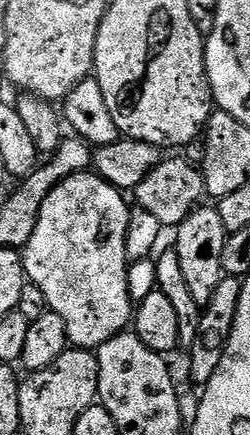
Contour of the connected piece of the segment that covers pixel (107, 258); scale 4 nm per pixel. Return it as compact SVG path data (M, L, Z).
M86 170L53 185L47 194L35 230L25 243L23 259L28 283L43 290L48 311L59 314L67 326L72 347L96 350L108 339L115 338L130 327L135 303L128 294L128 272L131 261L125 255L125 239L129 225L130 205L125 205L122 189L108 184L100 176Z

